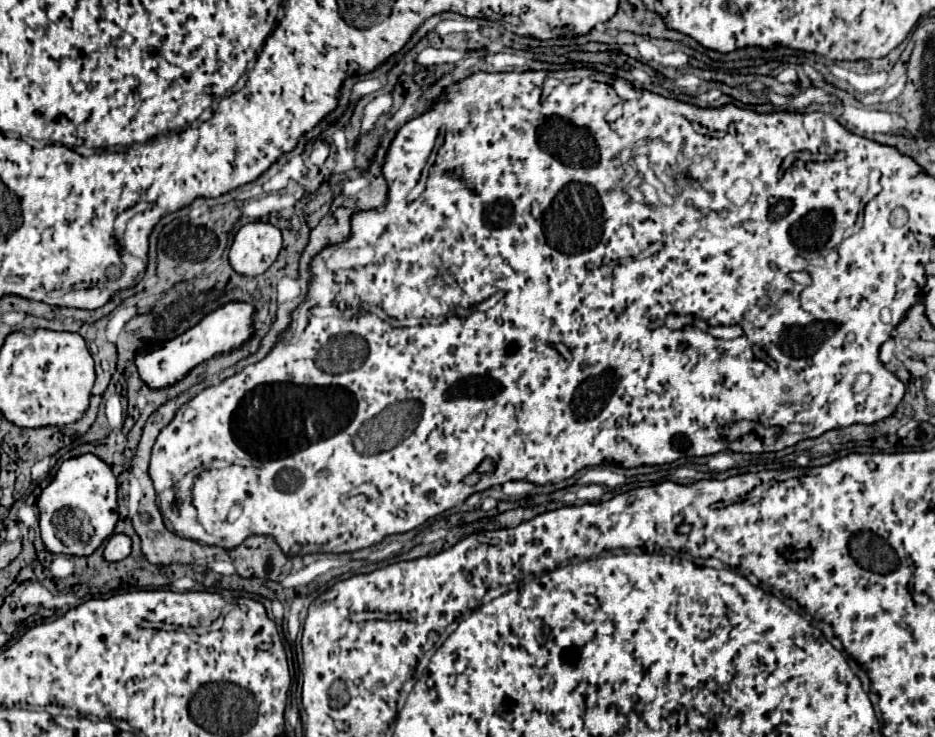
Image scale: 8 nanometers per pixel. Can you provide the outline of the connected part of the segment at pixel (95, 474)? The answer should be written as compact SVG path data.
M91 453L63 461L57 477L41 493L39 511L41 539L49 553L89 557L113 533L119 521L117 479L111 473L111 469Z

